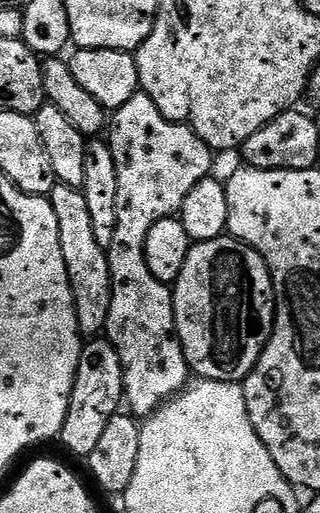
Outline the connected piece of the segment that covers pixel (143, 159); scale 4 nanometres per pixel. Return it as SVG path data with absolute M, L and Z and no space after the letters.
M138 91L123 107L112 113L107 128L107 143L115 158L115 174L119 174L119 198L115 218L115 238L107 249L109 269L111 270L111 310L107 314L104 335L114 344L123 366L124 403L128 411L137 418L148 418L166 401L172 400L190 383L189 364L175 338L175 310L173 309L173 289L170 285L160 284L147 270L145 243L147 233L155 222L176 217L183 206L183 198L191 194L191 186L210 175L213 168L214 149L202 142L186 124L176 124L167 118L151 102L147 93Z

